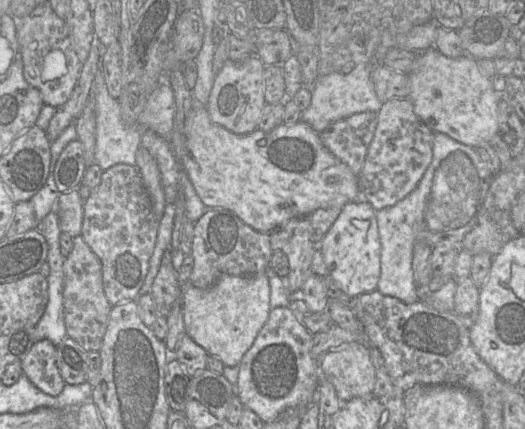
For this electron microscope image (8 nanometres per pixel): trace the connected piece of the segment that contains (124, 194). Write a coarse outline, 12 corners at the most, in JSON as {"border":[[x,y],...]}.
{"border":[[135,165],[103,171],[81,236],[114,306],[136,301],[160,220]]}

